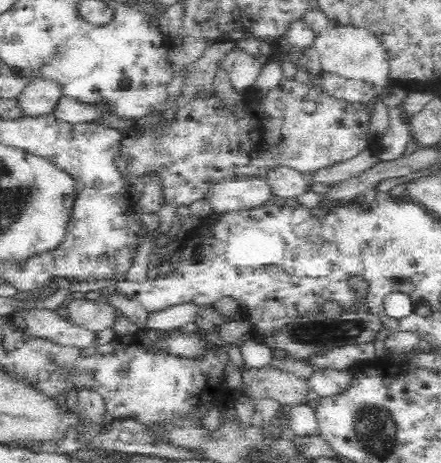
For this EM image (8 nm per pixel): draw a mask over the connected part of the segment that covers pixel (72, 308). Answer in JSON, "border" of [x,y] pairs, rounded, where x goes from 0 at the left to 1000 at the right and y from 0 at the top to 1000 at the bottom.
{"border":[[[161,644],[152,661],[156,691],[172,704],[224,717],[256,708],[256,691],[265,687],[265,672],[234,652],[209,652],[193,644]]]}

